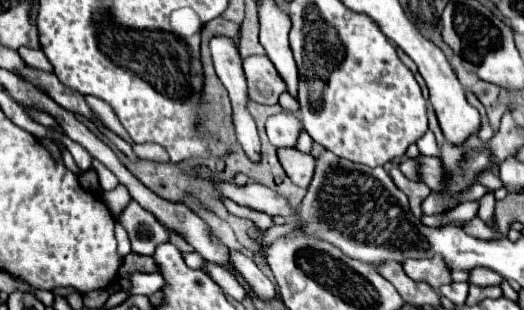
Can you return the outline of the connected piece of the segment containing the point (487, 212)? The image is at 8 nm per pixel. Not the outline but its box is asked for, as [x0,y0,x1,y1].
[478,192,496,224]

